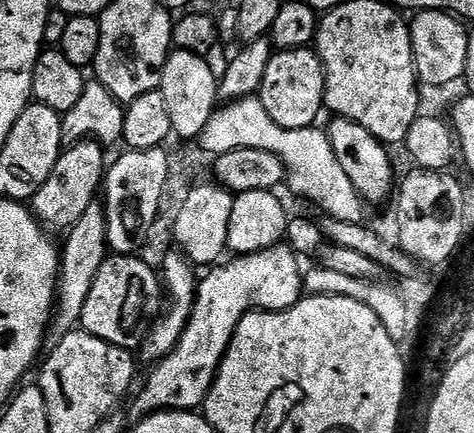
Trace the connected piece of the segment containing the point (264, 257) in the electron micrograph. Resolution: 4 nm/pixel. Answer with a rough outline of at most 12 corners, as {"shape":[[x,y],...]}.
{"shape":[[290,247],[212,267],[132,417],[207,401],[241,318],[305,295]]}

